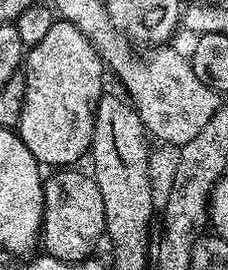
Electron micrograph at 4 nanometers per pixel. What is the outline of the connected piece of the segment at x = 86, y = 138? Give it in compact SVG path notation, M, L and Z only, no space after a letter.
M58 20L50 28L50 33L34 44L27 51L22 63L22 73L26 80L26 100L22 108L22 116L18 133L20 139L30 148L36 161L48 168L68 168L80 157L87 155L92 148L92 133L96 109L100 103L104 90L104 74L106 67L100 61L100 53L82 36L82 32L74 24Z

